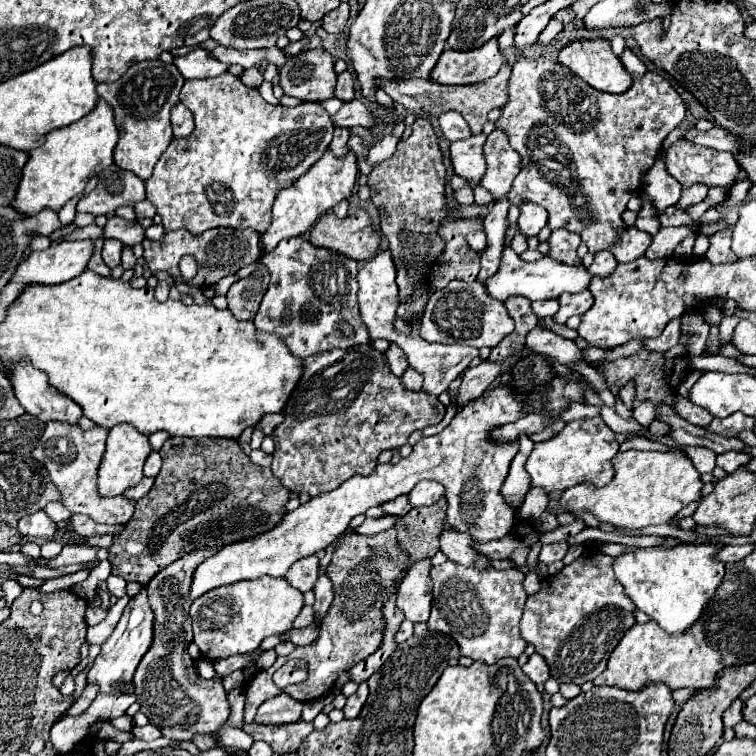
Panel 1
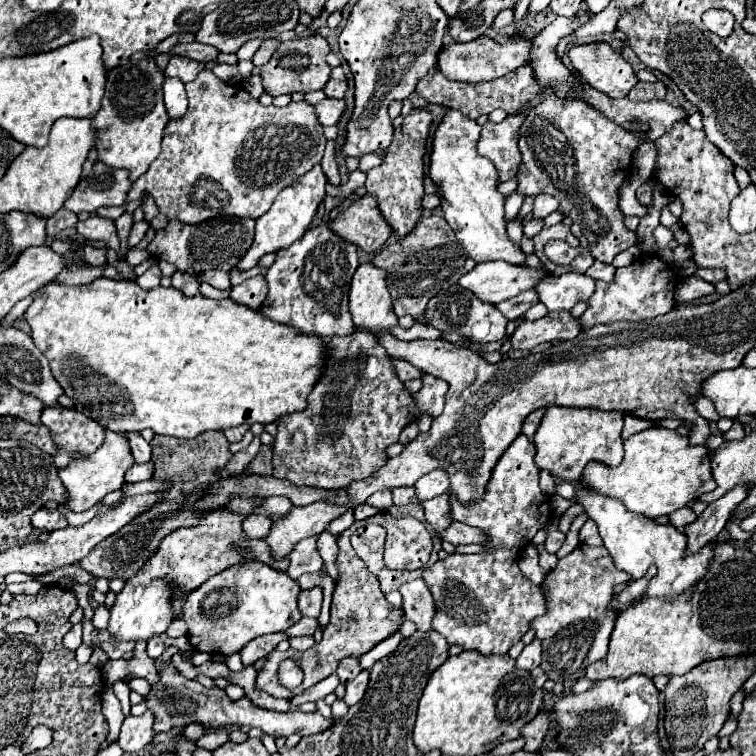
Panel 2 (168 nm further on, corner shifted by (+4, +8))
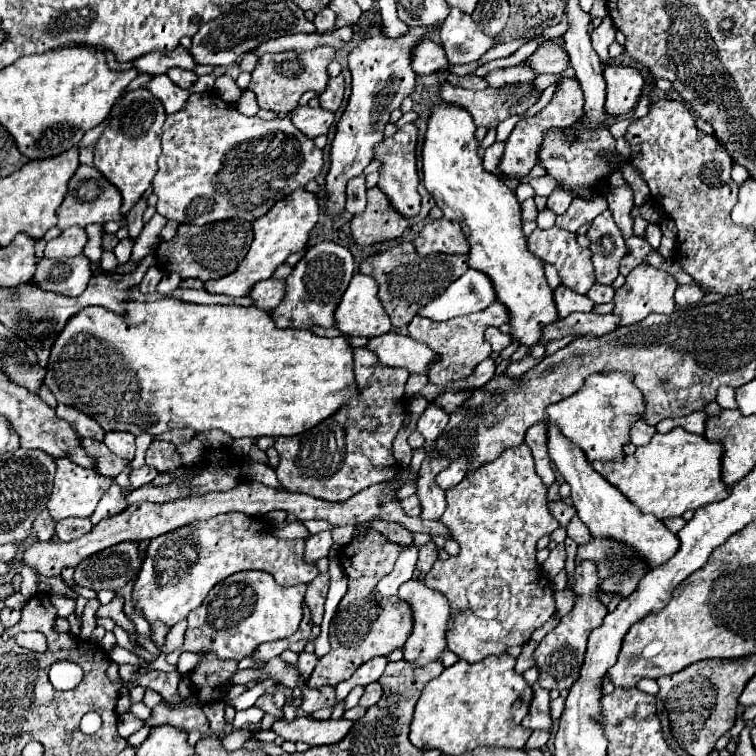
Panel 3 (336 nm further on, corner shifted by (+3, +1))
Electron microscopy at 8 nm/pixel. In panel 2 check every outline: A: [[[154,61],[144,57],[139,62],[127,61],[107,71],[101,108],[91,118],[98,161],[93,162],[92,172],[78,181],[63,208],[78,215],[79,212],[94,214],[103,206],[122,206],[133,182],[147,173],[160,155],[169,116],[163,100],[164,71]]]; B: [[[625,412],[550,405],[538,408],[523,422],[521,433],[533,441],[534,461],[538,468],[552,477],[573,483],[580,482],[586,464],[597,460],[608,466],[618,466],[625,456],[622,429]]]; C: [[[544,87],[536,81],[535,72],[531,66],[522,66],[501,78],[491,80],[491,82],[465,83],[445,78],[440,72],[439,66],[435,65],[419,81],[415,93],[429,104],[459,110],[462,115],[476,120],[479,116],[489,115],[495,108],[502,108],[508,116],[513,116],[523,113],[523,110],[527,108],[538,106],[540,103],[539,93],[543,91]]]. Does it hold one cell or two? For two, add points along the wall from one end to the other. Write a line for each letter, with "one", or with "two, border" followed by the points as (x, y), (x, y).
A: two, border (98, 161), (102, 161), (112, 167), (124, 169), (132, 182)
B: two, border (545, 407), (544, 413), (535, 429), (533, 440)
C: one

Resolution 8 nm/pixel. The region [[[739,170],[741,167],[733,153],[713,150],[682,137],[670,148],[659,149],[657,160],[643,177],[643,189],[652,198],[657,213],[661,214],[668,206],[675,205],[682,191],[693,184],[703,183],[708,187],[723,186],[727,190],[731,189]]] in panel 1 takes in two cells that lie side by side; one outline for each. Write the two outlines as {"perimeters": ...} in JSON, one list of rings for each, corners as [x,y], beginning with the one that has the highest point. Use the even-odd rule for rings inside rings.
{"perimeters":[[[[683,137],[667,149],[666,168],[679,184],[683,184],[684,189],[688,189],[693,184],[703,183],[708,187],[723,186],[729,190],[735,183],[738,171],[741,170],[733,153],[713,150]]],[[[659,149],[657,160],[643,177],[643,189],[652,198],[657,213],[661,214],[668,206],[675,205],[685,190],[666,168],[667,149]]]]}

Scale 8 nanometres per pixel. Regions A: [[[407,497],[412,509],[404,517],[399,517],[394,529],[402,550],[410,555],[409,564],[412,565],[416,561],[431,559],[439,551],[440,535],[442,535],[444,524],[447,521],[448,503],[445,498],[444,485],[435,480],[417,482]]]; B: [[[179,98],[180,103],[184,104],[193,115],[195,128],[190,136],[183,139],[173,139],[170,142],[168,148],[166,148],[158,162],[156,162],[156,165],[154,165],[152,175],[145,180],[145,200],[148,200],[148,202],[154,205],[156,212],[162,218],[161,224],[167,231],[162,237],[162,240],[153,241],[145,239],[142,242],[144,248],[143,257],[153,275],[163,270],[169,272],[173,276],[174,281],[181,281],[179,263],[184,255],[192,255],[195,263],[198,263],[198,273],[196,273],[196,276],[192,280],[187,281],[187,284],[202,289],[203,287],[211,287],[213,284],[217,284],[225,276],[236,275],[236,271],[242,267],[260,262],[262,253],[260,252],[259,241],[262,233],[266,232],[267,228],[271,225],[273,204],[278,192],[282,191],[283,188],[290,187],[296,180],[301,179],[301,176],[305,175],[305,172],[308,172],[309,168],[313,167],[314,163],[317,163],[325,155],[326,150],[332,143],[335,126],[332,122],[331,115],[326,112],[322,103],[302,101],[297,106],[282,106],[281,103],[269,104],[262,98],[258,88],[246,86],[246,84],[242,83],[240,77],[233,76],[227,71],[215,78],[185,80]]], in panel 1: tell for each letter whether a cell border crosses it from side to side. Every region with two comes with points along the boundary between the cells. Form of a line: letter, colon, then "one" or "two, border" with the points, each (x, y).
A: two, border (444, 495), (430, 505), (412, 507)
B: two, border (167, 231), (182, 227), (196, 234), (212, 227), (223, 226), (248, 227), (261, 234)

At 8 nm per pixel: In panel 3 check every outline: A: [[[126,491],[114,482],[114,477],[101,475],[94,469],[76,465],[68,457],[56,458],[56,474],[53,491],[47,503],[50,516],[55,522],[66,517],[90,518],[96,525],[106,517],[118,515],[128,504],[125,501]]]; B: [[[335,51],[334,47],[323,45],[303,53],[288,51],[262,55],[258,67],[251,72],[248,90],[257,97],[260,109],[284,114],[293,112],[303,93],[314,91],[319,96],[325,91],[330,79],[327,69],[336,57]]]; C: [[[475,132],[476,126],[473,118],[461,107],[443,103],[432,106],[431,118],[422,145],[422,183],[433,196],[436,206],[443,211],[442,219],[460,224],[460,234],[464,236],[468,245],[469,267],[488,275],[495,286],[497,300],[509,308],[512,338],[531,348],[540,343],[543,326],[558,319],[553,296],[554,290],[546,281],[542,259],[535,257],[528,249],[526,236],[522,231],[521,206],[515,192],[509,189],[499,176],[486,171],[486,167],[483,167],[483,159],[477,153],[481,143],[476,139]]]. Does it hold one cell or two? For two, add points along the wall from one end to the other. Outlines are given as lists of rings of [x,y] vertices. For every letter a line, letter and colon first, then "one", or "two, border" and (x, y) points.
A: two, border (114, 482), (104, 492), (90, 517)
B: one
C: one

